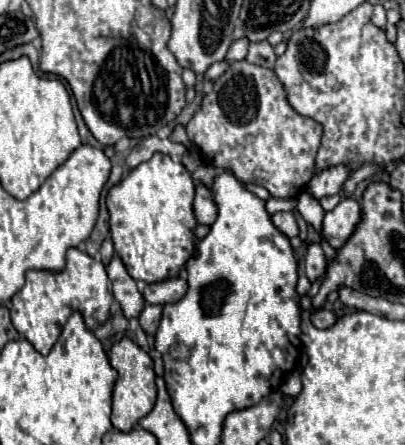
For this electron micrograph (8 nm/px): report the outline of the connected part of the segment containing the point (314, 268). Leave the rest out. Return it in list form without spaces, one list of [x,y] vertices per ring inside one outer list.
[[[309,244],[309,250],[307,250],[307,258],[305,258],[305,274],[307,278],[313,282],[315,278],[319,278],[327,268],[327,262],[325,262],[325,256],[321,246],[319,244]]]

